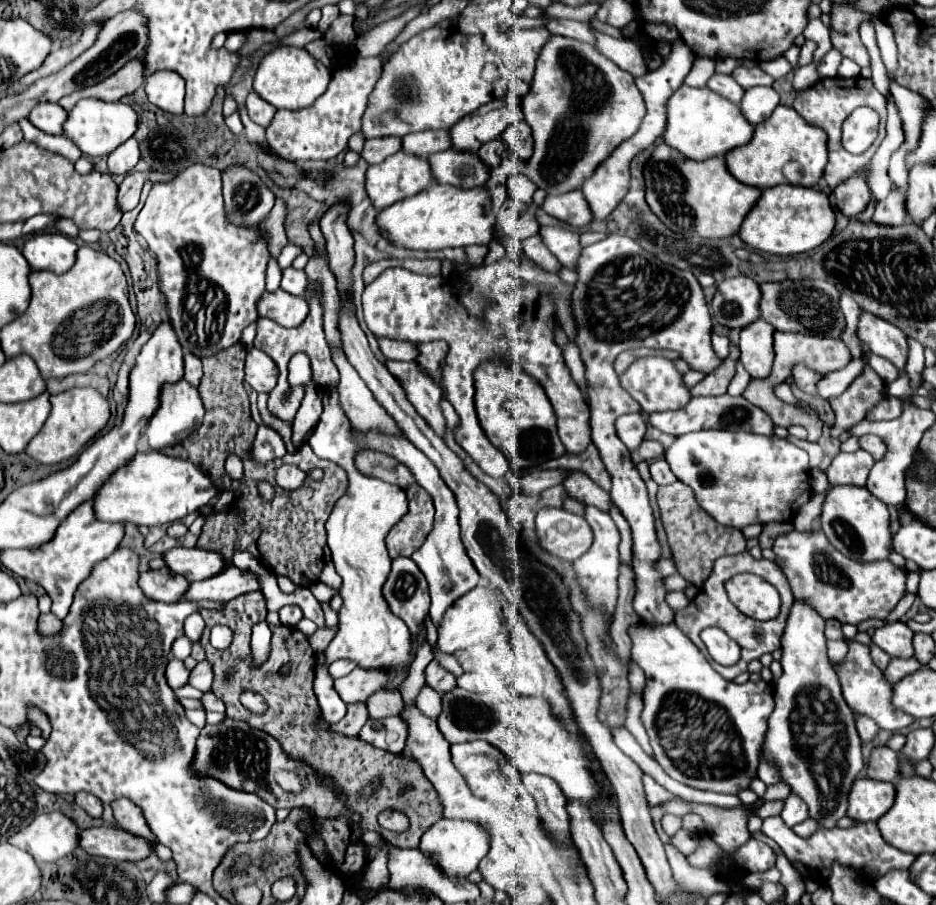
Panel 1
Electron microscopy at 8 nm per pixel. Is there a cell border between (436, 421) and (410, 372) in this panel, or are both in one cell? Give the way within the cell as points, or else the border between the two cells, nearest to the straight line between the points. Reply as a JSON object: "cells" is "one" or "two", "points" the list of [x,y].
{"cells":"one","points":[[434,414],[428,401]]}

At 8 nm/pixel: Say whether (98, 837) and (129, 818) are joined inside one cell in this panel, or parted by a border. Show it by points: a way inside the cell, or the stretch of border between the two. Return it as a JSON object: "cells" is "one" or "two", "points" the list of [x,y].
{"cells":"two","points":[[116,825],[119,826],[119,828],[125,829],[127,832],[133,833],[135,836],[145,837],[147,840],[151,841],[151,844],[154,845]]}

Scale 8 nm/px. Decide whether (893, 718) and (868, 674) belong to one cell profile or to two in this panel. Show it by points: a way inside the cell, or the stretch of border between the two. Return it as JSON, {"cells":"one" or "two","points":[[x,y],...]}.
{"cells":"one","points":[[871,698]]}

